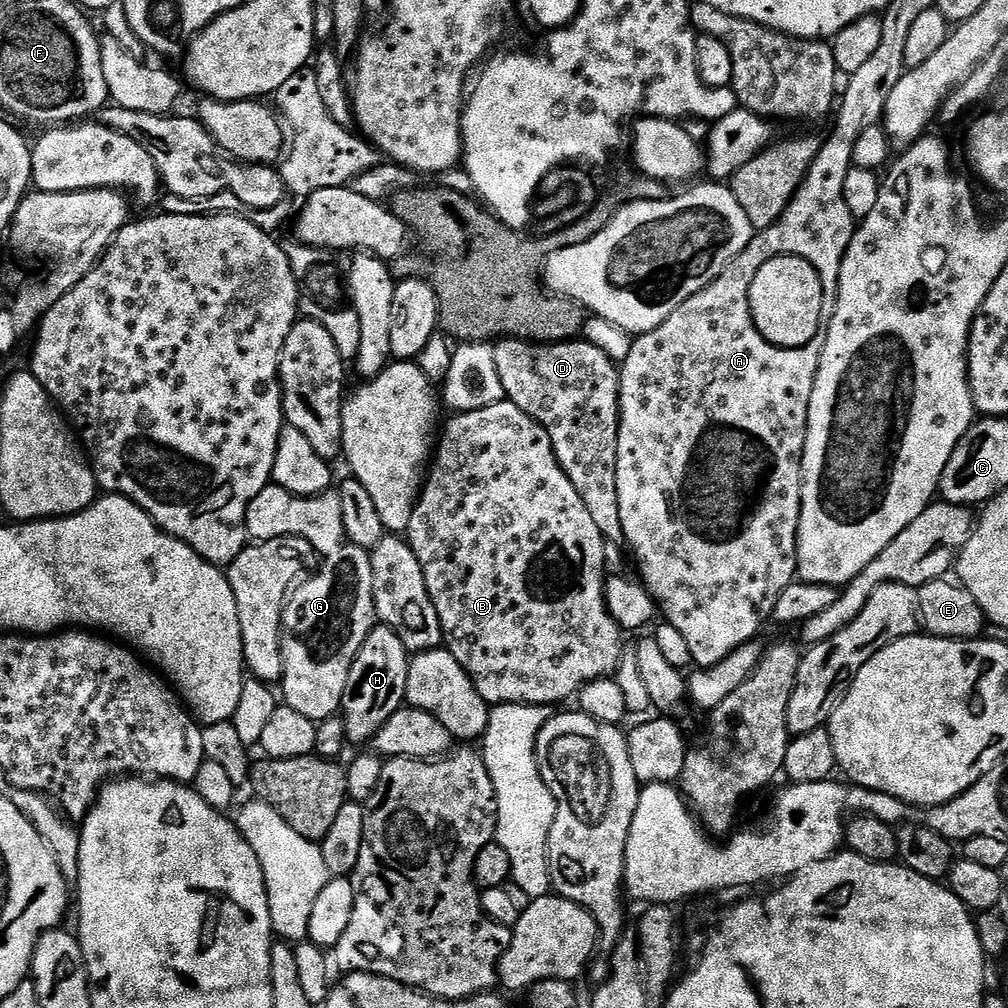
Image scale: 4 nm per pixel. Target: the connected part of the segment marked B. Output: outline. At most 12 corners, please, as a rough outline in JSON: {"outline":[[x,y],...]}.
{"outline":[[511,400],[439,433],[408,544],[489,706],[611,677],[604,544]]}

